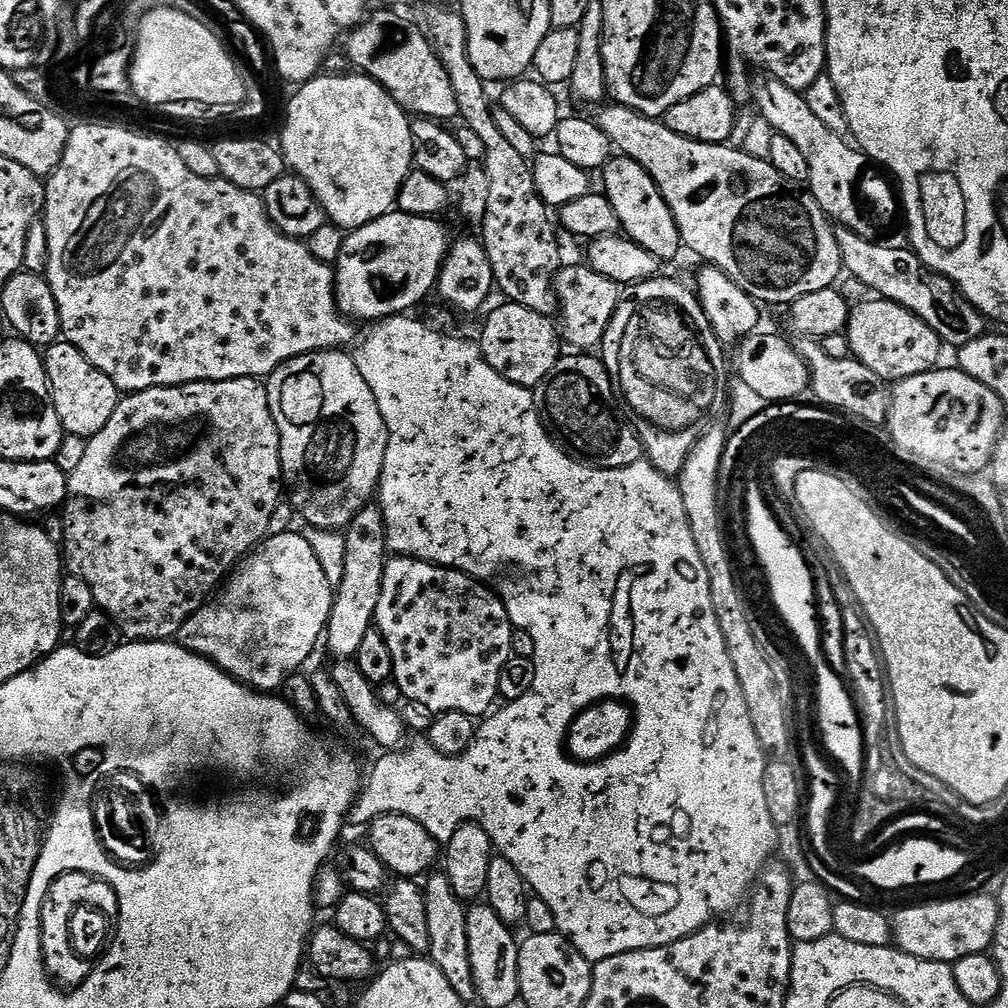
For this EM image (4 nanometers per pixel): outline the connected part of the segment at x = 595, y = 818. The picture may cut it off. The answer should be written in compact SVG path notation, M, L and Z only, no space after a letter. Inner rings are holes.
M412 314L387 316L385 320L373 323L368 337L364 341L361 339L354 351L358 370L362 378L366 378L366 386L374 390L374 402L378 402L378 410L382 410L388 431L386 458L378 489L388 552L415 556L444 568L457 568L459 572L467 572L475 580L487 584L506 606L513 629L520 631L521 628L532 639L530 655L534 662L534 686L530 686L530 691L522 694L522 698L507 701L500 706L504 708L497 707L483 721L485 724L475 729L473 740L457 756L440 753L429 742L409 743L403 750L385 751L384 757L373 766L372 773L369 776L367 773L347 823L368 826L382 815L405 815L421 823L436 841L447 842L461 824L475 821L492 839L493 849L514 862L514 870L522 874L531 895L554 910L556 931L587 960L595 962L614 958L614 954L661 948L670 942L678 942L717 918L727 917L724 915L734 911L740 903L741 907L769 863L768 855L778 848L774 818L770 818L770 806L766 806L766 753L758 742L758 734L754 734L754 722L750 722L750 710L746 710L746 698L742 698L742 686L738 686L738 674L734 674L734 662L730 662L718 626L718 614L714 614L710 574L706 562L702 562L702 554L698 554L694 534L690 534L680 485L673 477L663 476L647 459L625 468L594 468L569 456L549 436L548 429L540 421L533 389L502 378L502 374L486 362L475 339L463 340L460 336L435 332L430 325L414 317ZM600 701L623 701L631 709L631 732L623 745L604 759L581 763L566 751L569 728L584 709Z

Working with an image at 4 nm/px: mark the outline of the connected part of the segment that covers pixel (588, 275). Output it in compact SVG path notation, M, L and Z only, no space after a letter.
M572 264L569 268L568 265L561 267L556 274L554 287L558 301L558 320L562 325L563 339L567 343L569 340L570 343L577 344L580 347L577 349L580 350L596 350L604 343L604 335L610 326L610 318L614 318L622 288L590 266L581 264Z

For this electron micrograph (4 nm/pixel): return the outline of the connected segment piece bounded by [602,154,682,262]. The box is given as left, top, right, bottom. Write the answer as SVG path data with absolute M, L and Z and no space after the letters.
M623 154L613 155L604 165L602 175L604 175L603 195L608 197L610 206L614 206L614 214L627 239L642 246L642 250L650 250L650 254L654 254L654 258L661 262L672 260L682 252L680 231L674 222L674 214L670 206L666 206L666 198L662 198L654 178L650 178L650 174L642 170L638 162Z

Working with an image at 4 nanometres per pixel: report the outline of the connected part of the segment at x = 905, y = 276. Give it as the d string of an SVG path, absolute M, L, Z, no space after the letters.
M843 226L837 227L835 233L843 271L864 284L869 293L894 302L922 318L922 322L937 332L945 345L974 342L974 338L982 338L989 331L989 321L961 294L955 282L924 267L912 252L905 254L890 250Z

